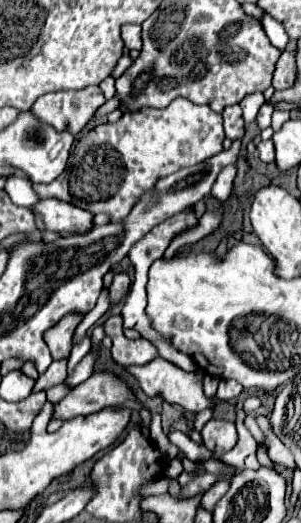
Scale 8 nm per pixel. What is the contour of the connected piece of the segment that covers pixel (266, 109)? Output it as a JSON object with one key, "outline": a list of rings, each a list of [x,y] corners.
{"outline":[[[265,103],[261,109],[259,109],[259,115],[257,115],[257,125],[259,129],[265,129],[271,125],[271,113],[273,113],[273,105],[271,103]]]}

